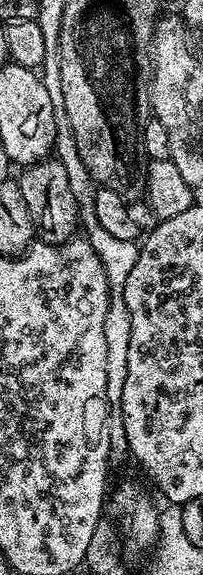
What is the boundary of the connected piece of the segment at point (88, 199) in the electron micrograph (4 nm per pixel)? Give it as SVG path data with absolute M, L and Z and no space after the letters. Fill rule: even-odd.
M66 117L57 119L53 152L54 157L60 160L64 169L67 170L68 185L71 186L71 194L75 198L79 226L84 228L85 238L89 239L92 249L98 254L104 265L111 296L121 297L124 293L124 285L128 281L128 273L132 273L132 265L136 265L138 260L139 244L133 239L120 241L116 237L112 237L112 233L104 233L104 229L100 229L96 216L96 193L99 187L91 174L88 173L87 166L84 165L84 161L80 157L79 149L76 147L75 135L72 133Z

